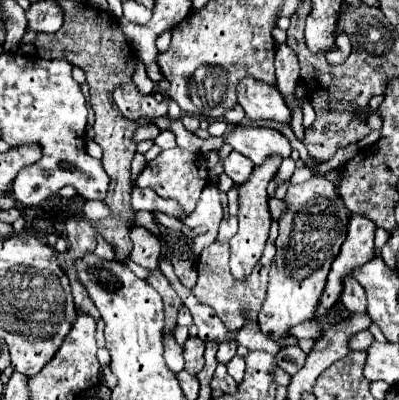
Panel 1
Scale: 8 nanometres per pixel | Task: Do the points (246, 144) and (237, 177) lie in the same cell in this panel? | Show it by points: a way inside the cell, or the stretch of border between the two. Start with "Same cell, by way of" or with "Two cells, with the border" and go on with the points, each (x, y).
Two cells, with the border (234, 151), (237, 151), (239, 154), (245, 155), (248, 159), (251, 159), (251, 162), (254, 162), (257, 166)

